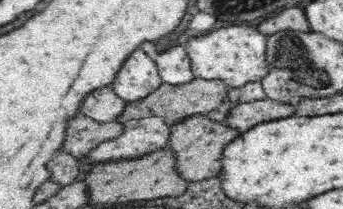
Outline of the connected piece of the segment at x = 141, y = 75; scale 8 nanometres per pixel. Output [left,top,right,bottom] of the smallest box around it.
[111,48,162,101]

